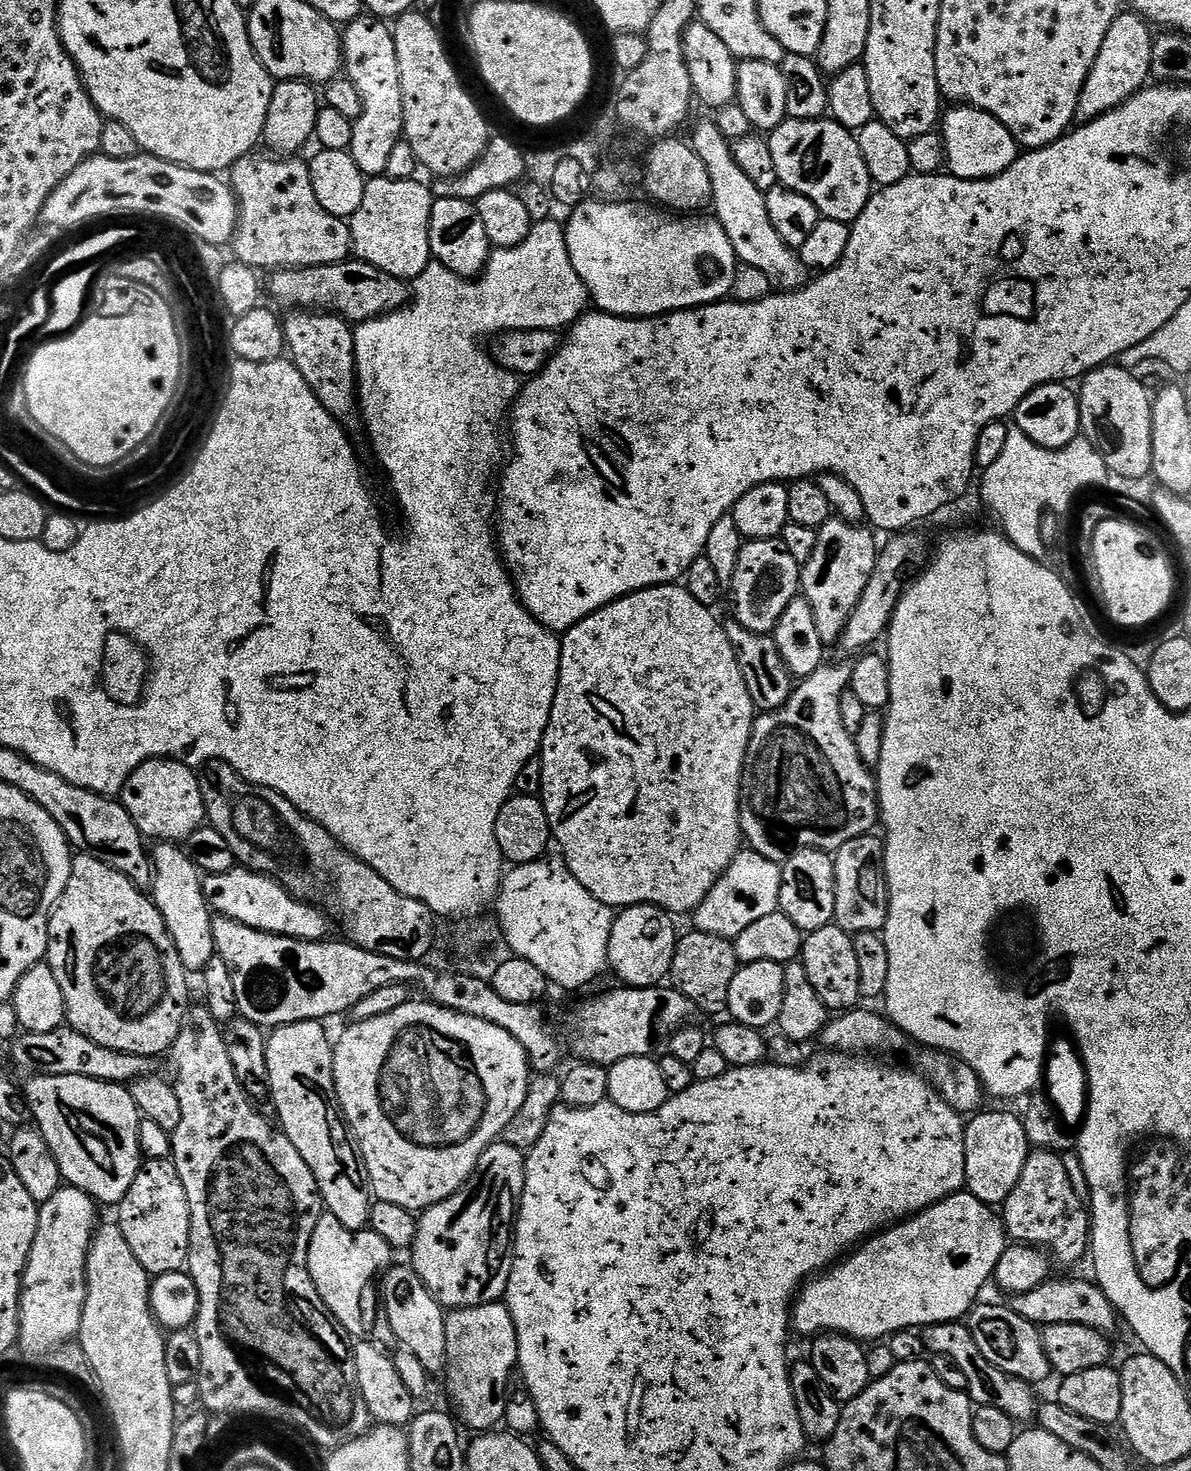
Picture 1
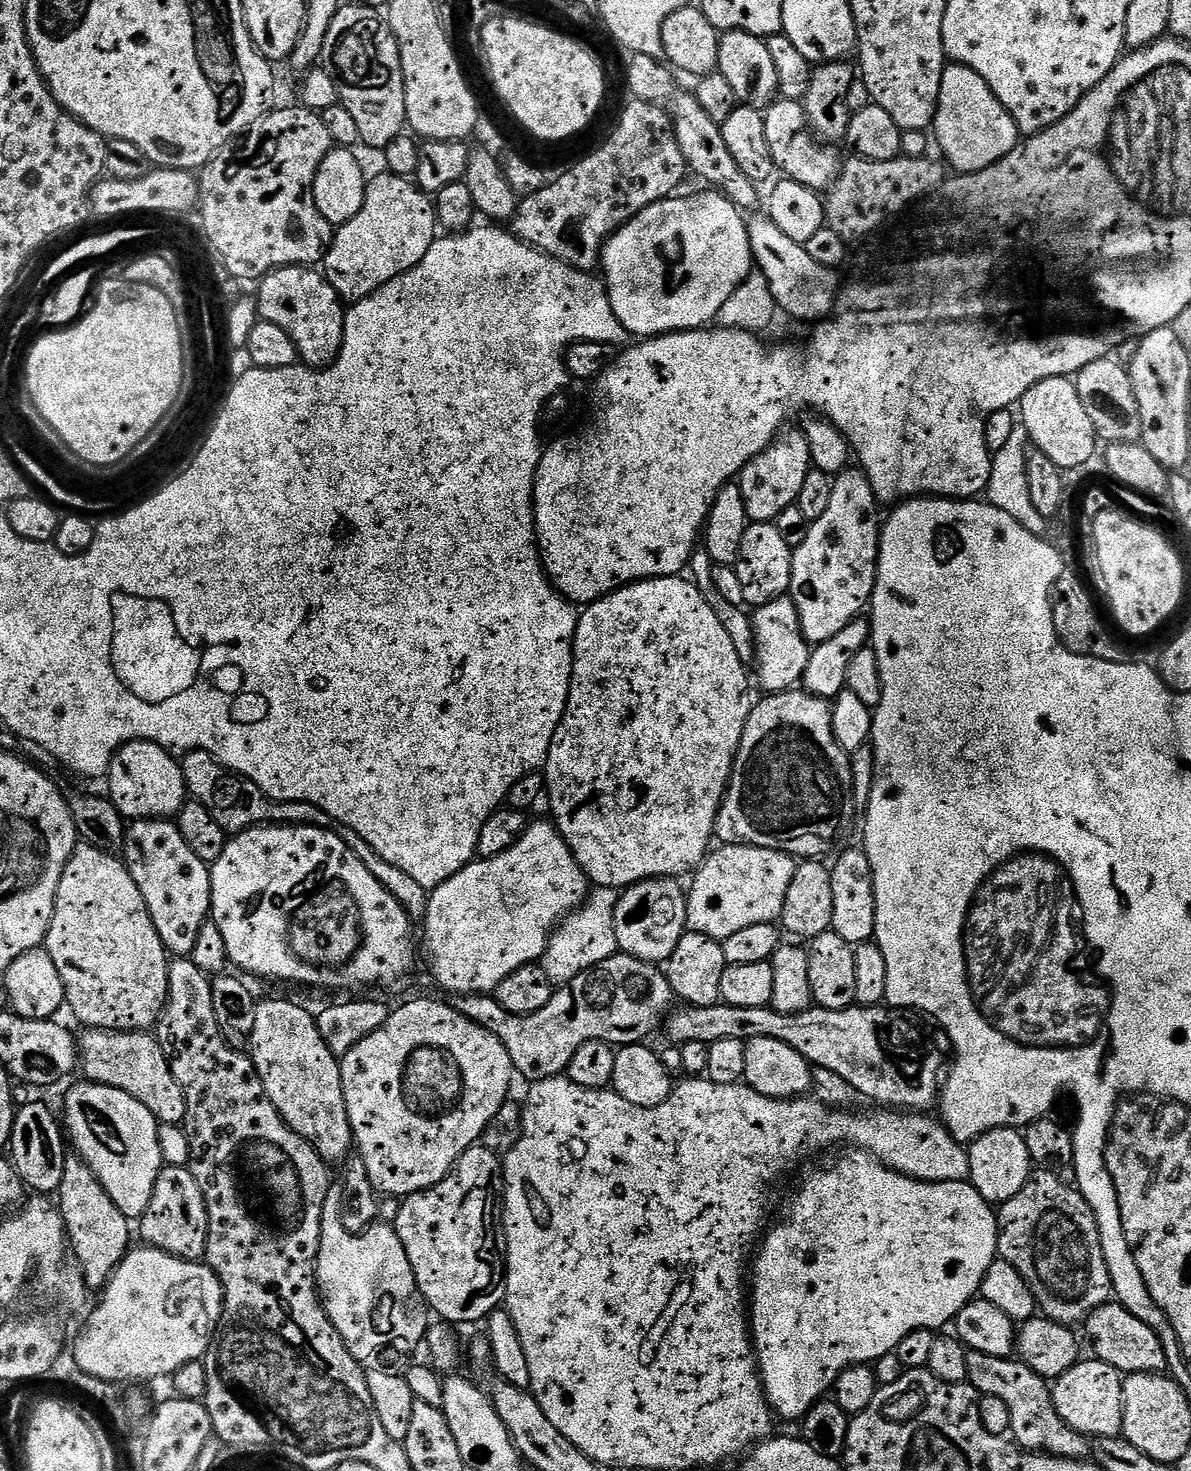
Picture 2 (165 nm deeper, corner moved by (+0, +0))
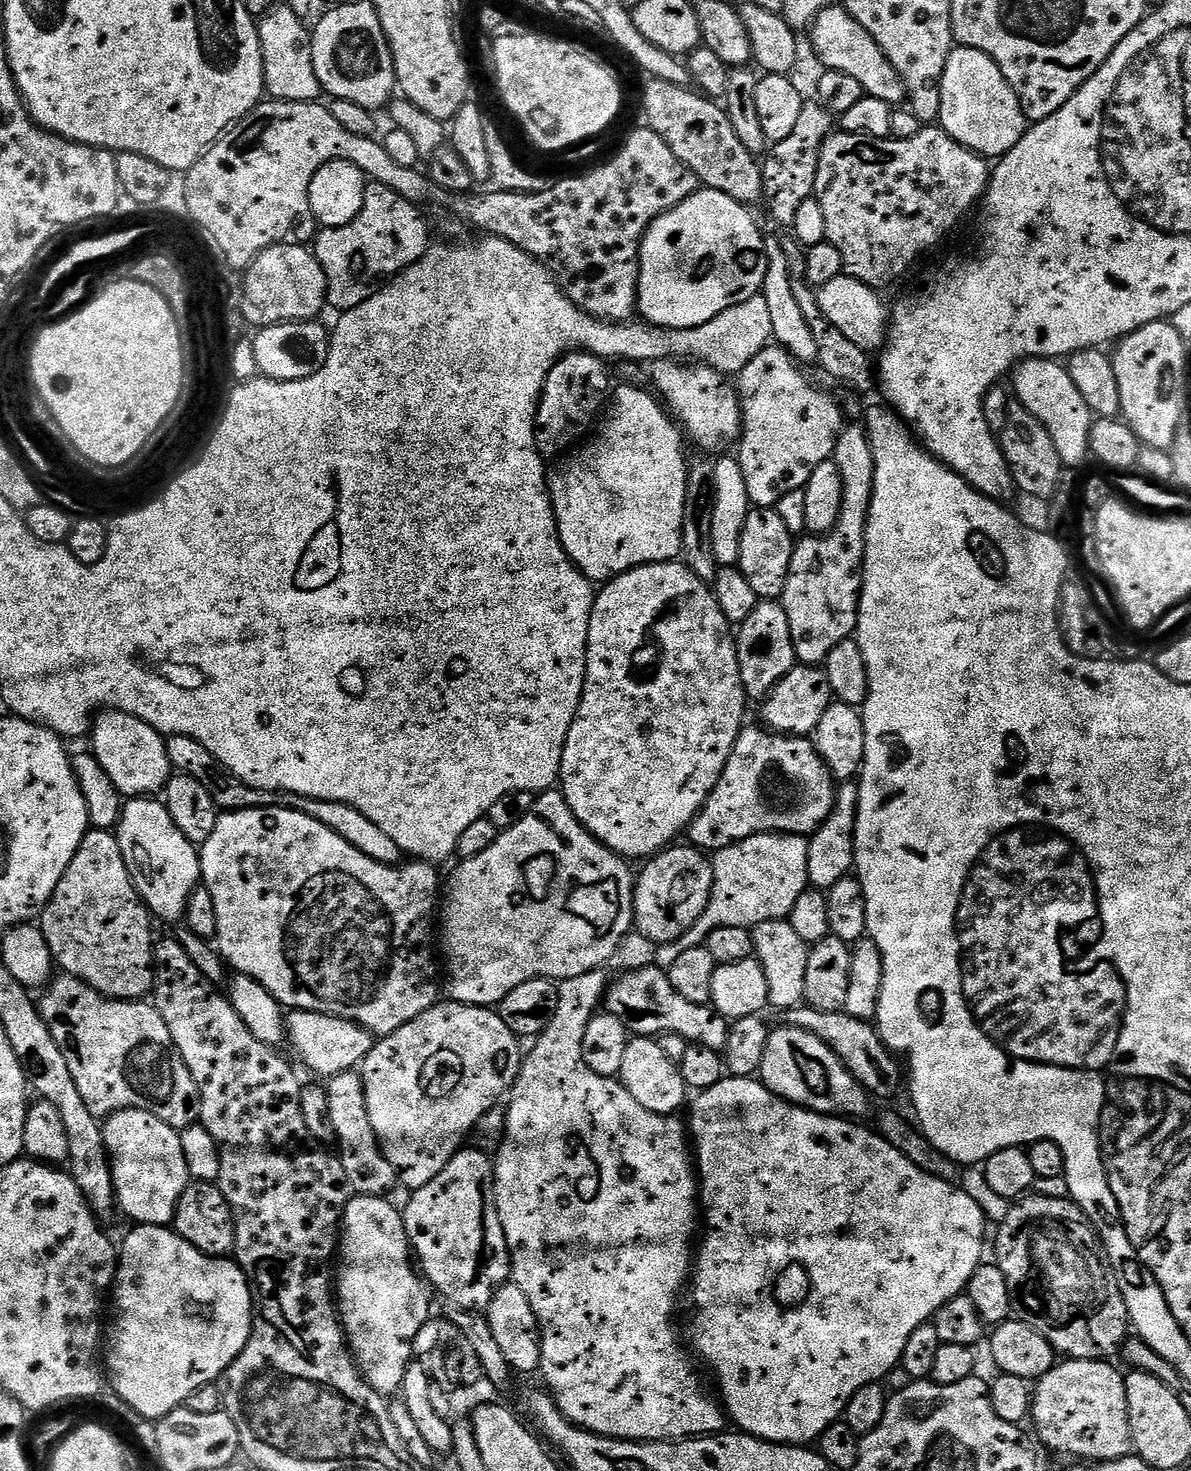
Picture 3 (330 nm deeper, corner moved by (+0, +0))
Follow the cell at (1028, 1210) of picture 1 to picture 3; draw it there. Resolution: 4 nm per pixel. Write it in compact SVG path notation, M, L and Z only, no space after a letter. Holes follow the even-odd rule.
M1028 1194L1023 1198L1017 1199L1009 1207L1006 1218L999 1221L997 1228L1000 1229L996 1232L996 1256L994 1256L994 1260L995 1263L1000 1265L1002 1274L1006 1274L1006 1286L1010 1286L1010 1302L1012 1303L1015 1319L1023 1320L1031 1328L1038 1330L1038 1334L1042 1334L1042 1338L1046 1338L1046 1342L1050 1342L1052 1349L1061 1357L1070 1360L1104 1360L1105 1358L1112 1358L1108 1356L1114 1355L1115 1352L1117 1355L1121 1351L1122 1341L1130 1332L1126 1302L1122 1298L1120 1288L1115 1279L1110 1275L1110 1264L1104 1255L1104 1245L1100 1242L1100 1236L1086 1218L1084 1211L1078 1205L1072 1203L1071 1199L1059 1200L1058 1198L1046 1198L1045 1196Z

